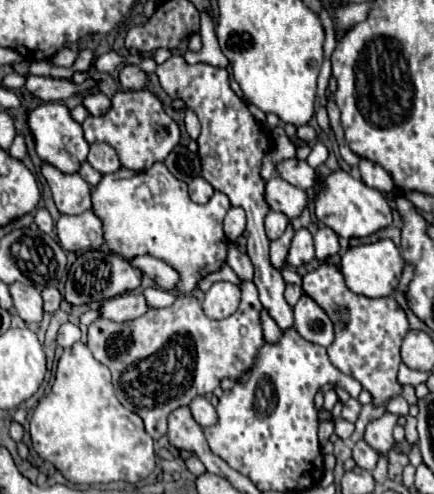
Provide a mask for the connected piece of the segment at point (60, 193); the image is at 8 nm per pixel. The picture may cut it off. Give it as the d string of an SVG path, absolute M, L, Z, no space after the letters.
M43 162L41 174L47 180L53 202L61 214L79 214L91 208L91 186L77 172L65 174Z

